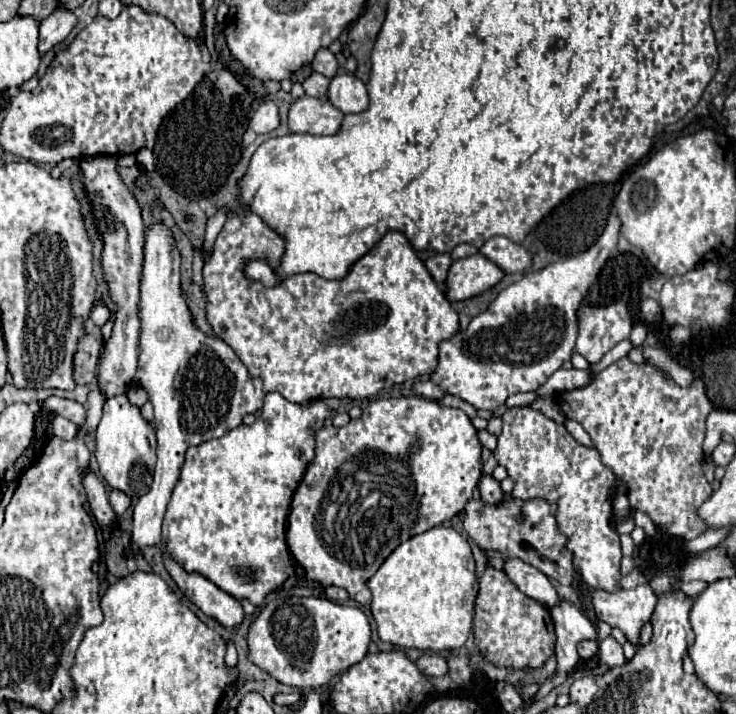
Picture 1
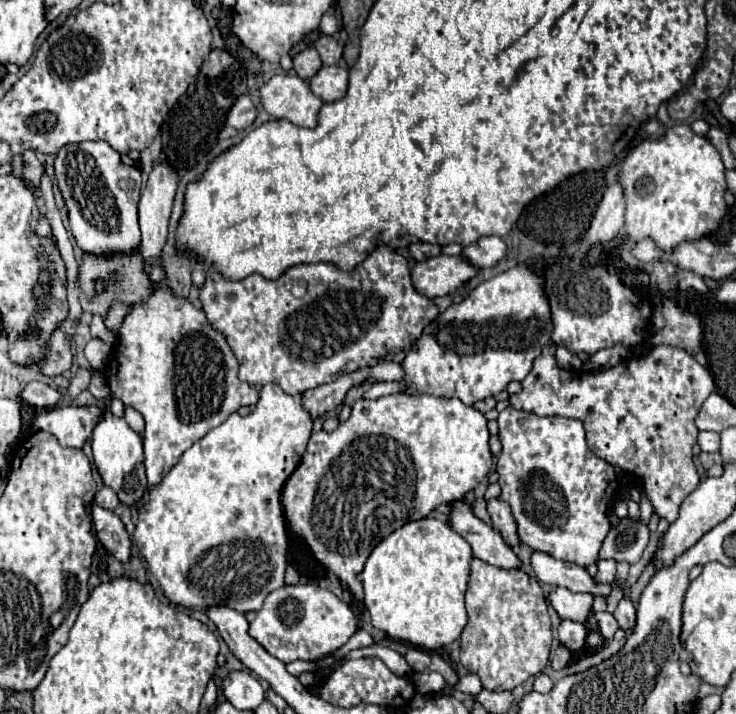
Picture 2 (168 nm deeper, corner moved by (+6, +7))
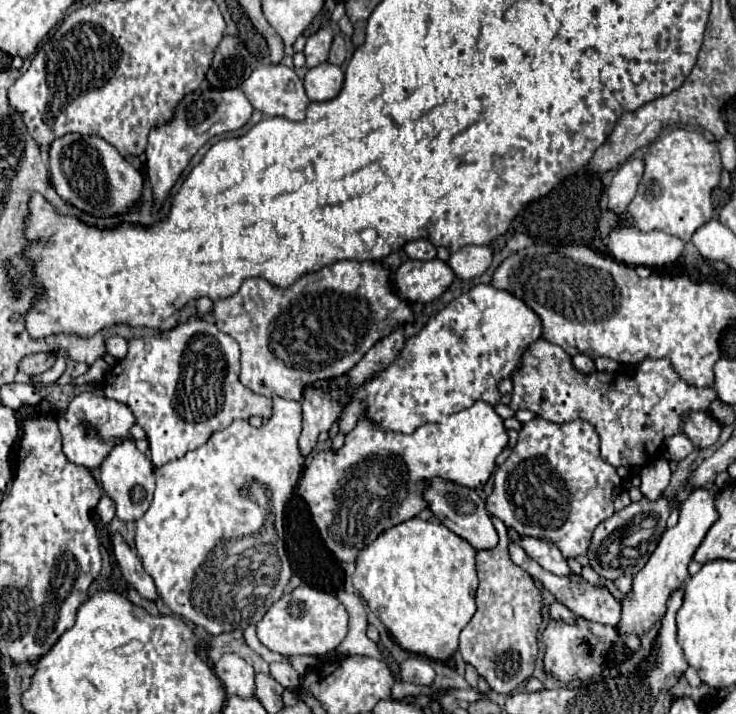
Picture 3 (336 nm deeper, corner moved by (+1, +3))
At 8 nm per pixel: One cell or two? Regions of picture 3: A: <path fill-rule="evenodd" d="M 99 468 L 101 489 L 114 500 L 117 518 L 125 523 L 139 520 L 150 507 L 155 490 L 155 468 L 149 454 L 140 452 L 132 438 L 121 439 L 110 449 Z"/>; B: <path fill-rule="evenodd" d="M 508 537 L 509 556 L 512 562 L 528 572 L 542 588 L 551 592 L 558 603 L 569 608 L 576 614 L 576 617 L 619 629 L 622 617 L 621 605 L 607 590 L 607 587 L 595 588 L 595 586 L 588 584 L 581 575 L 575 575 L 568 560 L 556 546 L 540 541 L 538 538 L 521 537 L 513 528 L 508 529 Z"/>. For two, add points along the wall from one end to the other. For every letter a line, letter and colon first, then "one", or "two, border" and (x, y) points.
A: one
B: two, border (521, 537), (518, 540), (519, 545), (542, 568), (559, 576), (574, 575)

